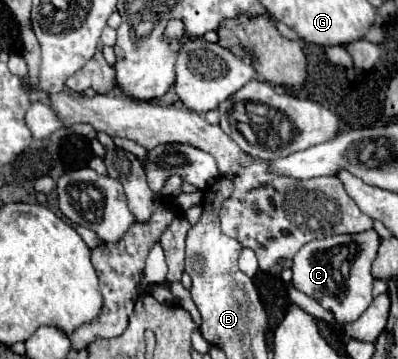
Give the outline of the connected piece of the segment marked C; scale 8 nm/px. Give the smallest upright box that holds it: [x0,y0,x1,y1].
[292,229,382,327]

